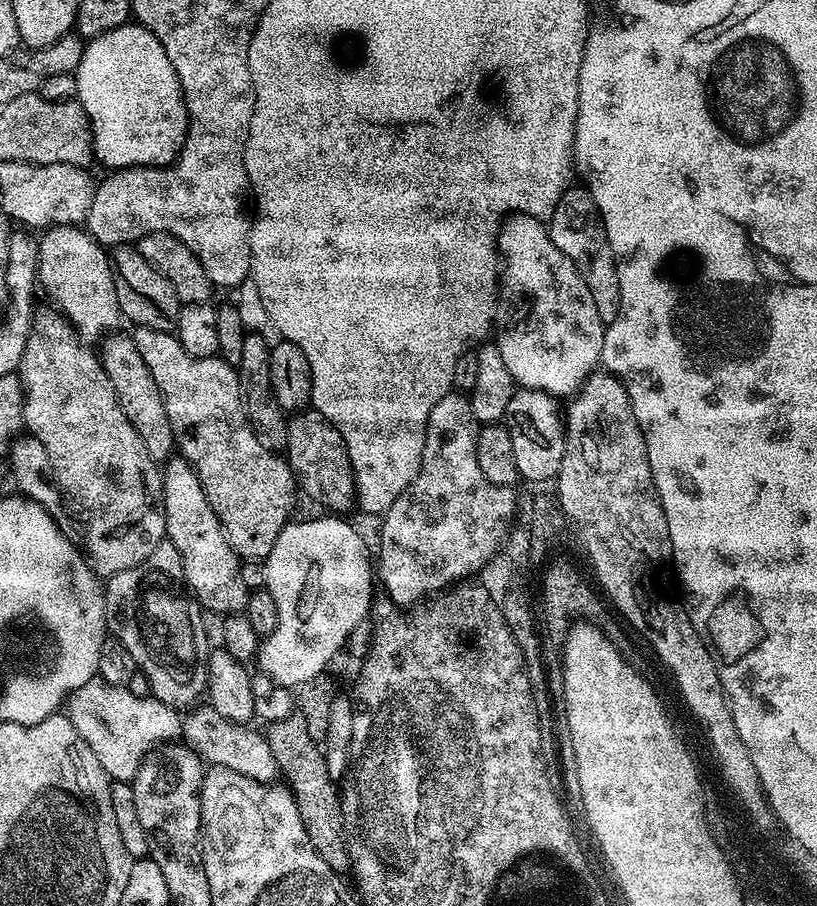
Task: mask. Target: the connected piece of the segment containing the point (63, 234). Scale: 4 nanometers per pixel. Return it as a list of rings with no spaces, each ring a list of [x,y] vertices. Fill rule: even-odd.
[[[58,224],[39,237],[38,284],[57,312],[76,330],[77,336],[103,337],[122,324],[109,253],[83,227]]]

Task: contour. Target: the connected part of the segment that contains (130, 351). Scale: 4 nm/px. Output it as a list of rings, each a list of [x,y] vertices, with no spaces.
[[[116,330],[103,337],[101,363],[110,378],[110,386],[114,386],[114,394],[118,394],[122,414],[126,414],[126,418],[130,418],[130,426],[138,430],[138,438],[142,438],[142,446],[146,446],[150,458],[157,462],[167,461],[173,455],[176,439],[170,426],[170,414],[166,414],[164,395],[158,390],[158,382],[154,382],[154,374],[150,374],[150,366],[142,362],[142,354],[138,354],[138,346],[131,335],[123,336],[122,333]]]

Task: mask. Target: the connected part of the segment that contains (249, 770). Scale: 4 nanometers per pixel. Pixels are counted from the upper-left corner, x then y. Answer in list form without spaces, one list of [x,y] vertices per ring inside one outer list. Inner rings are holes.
[[[211,705],[204,708],[193,709],[182,722],[182,734],[192,744],[196,753],[200,754],[212,766],[238,770],[240,774],[246,774],[248,778],[254,778],[263,784],[271,784],[277,779],[278,769],[274,750],[268,745],[269,737],[260,732],[247,732],[249,729],[241,724],[222,718],[218,710]]]

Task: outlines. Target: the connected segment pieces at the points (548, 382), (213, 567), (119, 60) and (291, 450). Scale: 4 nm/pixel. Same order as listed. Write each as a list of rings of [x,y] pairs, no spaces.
[[[517,212],[509,215],[500,225],[498,256],[502,261],[502,271],[498,276],[494,343],[516,386],[548,392],[557,398],[571,398],[579,392],[584,381],[597,371],[606,321],[598,314],[598,308],[586,290],[586,282],[582,282],[582,274],[574,262],[570,262],[570,258],[554,246],[548,237],[545,221],[540,221],[536,216],[539,215]]]
[[[172,458],[163,465],[164,477],[164,517],[166,518],[167,543],[178,550],[178,558],[182,558],[184,582],[188,585],[189,593],[194,597],[195,603],[212,612],[219,614],[240,614],[247,609],[250,588],[240,581],[240,567],[242,561],[235,550],[230,546],[214,510],[206,502],[206,494],[198,482],[198,474],[191,464],[183,458]]]
[[[129,22],[87,41],[84,45],[82,62],[76,67],[74,75],[77,82],[78,102],[83,106],[85,114],[88,116],[88,122],[92,125],[92,151],[95,159],[101,160],[108,170],[163,168],[171,165],[172,161],[180,155],[181,150],[184,149],[184,139],[188,137],[188,111],[184,105],[184,91],[180,89],[178,74],[174,70],[174,66],[170,66],[170,58],[166,58],[166,50],[162,50],[162,42],[158,42],[158,38],[154,38],[154,34],[150,30],[146,30],[141,24]]]
[[[304,410],[293,415],[288,421],[288,447],[286,449],[288,465],[292,467],[292,475],[296,478],[299,491],[304,492],[332,514],[348,514],[357,503],[356,479],[352,477],[352,464],[348,460],[348,451],[342,442],[342,434],[338,434],[335,423],[315,410]]]

